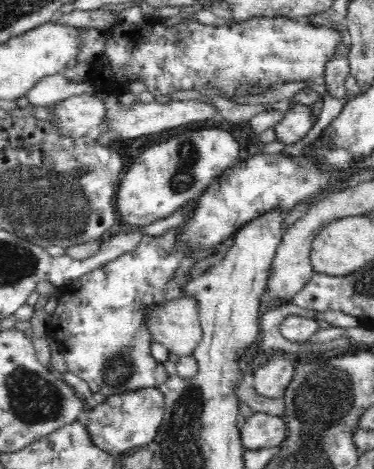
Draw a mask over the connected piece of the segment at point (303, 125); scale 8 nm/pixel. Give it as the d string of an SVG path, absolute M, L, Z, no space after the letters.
M308 105L290 106L284 118L274 126L276 136L284 144L296 144L302 140L314 125L311 108Z

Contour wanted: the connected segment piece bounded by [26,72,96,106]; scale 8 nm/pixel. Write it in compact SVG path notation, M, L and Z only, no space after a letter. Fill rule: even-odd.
M62 72L50 76L44 76L38 84L35 84L26 96L30 104L48 106L55 105L61 100L66 100L71 96L80 96L80 94L95 94L95 86L86 80L76 82L68 80Z

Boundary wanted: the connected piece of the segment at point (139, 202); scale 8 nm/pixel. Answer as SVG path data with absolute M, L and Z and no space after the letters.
M218 128L186 132L148 148L122 173L116 196L119 218L142 228L170 216L188 200L198 199L227 168L235 167L238 152L238 141Z

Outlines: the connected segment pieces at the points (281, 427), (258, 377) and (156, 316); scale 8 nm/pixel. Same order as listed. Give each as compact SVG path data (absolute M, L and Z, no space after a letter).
M254 412L250 418L241 420L241 442L245 450L281 446L289 434L289 427L278 416L271 416L264 412Z
M282 352L274 353L268 358L268 360L258 368L254 373L254 391L258 392L258 395L262 395L266 398L283 398L287 387L295 376L296 363L290 359L286 359Z
M192 296L168 300L160 308L148 306L148 329L152 340L164 344L176 356L190 356L203 337L197 300Z

